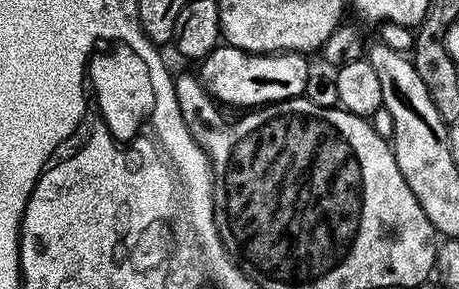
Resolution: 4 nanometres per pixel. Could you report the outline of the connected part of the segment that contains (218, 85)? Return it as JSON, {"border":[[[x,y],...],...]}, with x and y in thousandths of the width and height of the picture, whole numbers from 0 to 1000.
{"border":[[[484,152],[438,218],[436,280],[468,356],[486,370],[595,374],[610,353],[651,349],[664,329],[680,260],[675,211],[664,187],[542,187]]]}

